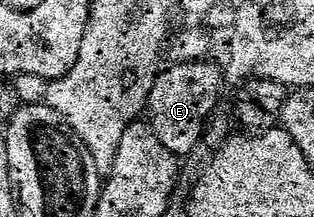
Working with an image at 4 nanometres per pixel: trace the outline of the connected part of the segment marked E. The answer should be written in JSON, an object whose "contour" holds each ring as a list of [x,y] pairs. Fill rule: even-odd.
{"contour":[[[209,59],[178,60],[170,64],[166,69],[164,66],[153,79],[147,102],[147,120],[167,151],[175,155],[189,155],[200,141],[207,122],[212,118],[209,116],[221,97],[223,69],[220,64],[212,65]]]}

